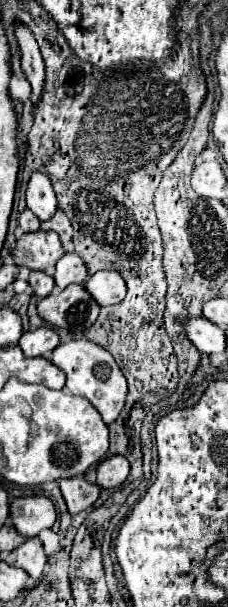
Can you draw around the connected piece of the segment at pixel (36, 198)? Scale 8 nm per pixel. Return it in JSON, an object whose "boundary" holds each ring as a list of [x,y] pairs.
{"boundary":[[[33,173],[27,185],[27,207],[41,219],[47,221],[57,211],[57,199],[51,187],[51,181],[45,179],[43,173]]]}

